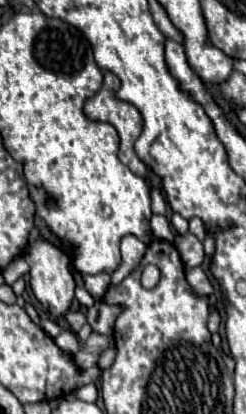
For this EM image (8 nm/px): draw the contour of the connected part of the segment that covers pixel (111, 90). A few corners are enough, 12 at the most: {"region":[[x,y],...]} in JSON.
{"region":[[106,71],[102,89],[84,103],[88,119],[114,125],[120,161],[136,175],[150,167],[134,151],[142,117],[116,99],[118,77]]}

